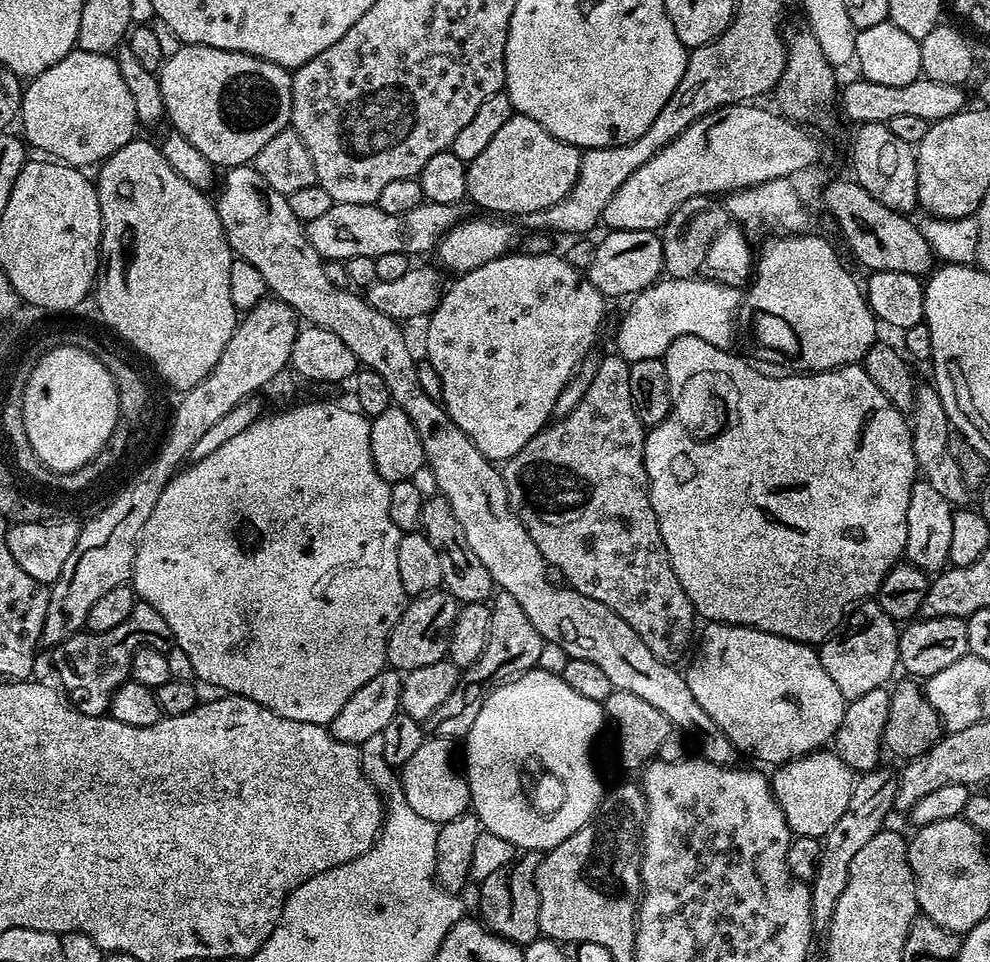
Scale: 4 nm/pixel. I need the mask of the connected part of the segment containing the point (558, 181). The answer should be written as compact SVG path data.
M513 114L510 122L506 122L506 126L498 130L498 134L494 134L494 139L486 146L486 150L482 150L478 158L467 161L467 199L473 200L478 207L485 208L488 211L485 213L499 214L504 218L522 218L531 212L546 210L554 206L554 202L562 202L562 198L566 198L566 194L574 186L578 178L581 155L581 149L554 138L546 130L542 130L542 126L534 122L534 118Z

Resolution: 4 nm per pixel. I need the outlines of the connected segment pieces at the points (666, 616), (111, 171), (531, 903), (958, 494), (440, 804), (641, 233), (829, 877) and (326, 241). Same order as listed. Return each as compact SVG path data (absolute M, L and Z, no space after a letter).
M619 354L611 355L608 357L605 355L601 359L598 374L594 374L594 382L590 382L590 390L586 390L582 402L578 402L578 406L570 410L566 419L556 420L534 438L530 438L530 442L526 442L526 446L522 446L522 450L518 450L518 454L514 454L514 458L510 458L503 465L502 475L513 514L518 518L518 522L522 522L522 526L530 534L534 546L538 546L545 562L555 571L557 568L568 579L565 580L567 587L580 592L586 598L594 598L610 610L614 610L614 614L618 614L618 618L627 622L638 634L638 638L642 638L642 642L650 646L650 650L657 658L672 662L675 661L675 656L680 656L687 650L688 643L690 643L689 648L693 643L692 627L695 626L696 620L698 621L698 613L690 602L686 590L682 590L682 582L678 582L678 574L674 574L674 566L670 566L670 554L666 554L666 542L662 542L662 534L658 530L658 518L652 509L652 499L648 493L648 475L644 465L646 426L638 418L634 410L634 402L630 398L629 361L622 359Z
M137 138L126 142L122 150L110 154L108 159L99 165L100 180L95 181L96 193L98 194L98 206L102 210L102 238L100 239L100 270L96 273L94 285L94 300L100 307L100 316L129 344L137 348L150 363L156 367L156 372L172 388L187 390L198 386L214 370L218 358L222 358L222 350L226 350L226 342L234 334L238 323L238 313L234 302L230 302L230 266L234 259L234 253L227 238L224 236L224 227L216 213L215 203L204 197L201 189L190 186L174 166L164 157L163 151L156 148L148 140Z
M521 851L510 863L502 866L490 878L479 881L480 913L479 919L493 932L504 936L518 945L534 942L541 935L538 918L538 890L536 889L536 871L542 859L541 853Z
M921 383L916 389L914 406L910 413L910 427L919 475L926 482L930 482L930 486L934 486L934 490L938 490L938 494L942 494L942 498L946 498L948 504L967 505L970 500L970 489L966 486L966 482L962 482L958 462L954 462L954 454L950 454L950 438L954 434L954 429L948 421L946 406L942 406L938 390L931 383Z
M438 735L424 739L422 746L414 750L410 762L406 762L398 772L406 802L410 802L413 810L421 818L426 818L426 822L434 822L437 826L469 811L472 802L467 779L457 761L456 764L452 761L452 744L451 739Z
M612 230L598 240L594 258L586 269L588 281L595 286L605 298L625 296L631 298L644 288L651 288L664 272L662 242L656 232L646 230Z
M877 766L872 772L865 772L853 783L850 806L846 806L846 814L834 822L834 826L822 837L820 857L818 858L818 874L810 881L812 889L812 922L817 929L827 929L832 920L834 906L838 906L838 898L846 888L846 878L850 878L850 862L854 862L854 854L874 838L885 827L884 819L888 811L893 811L896 798L896 776L888 773L884 766Z
M333 202L326 214L307 221L306 231L310 246L318 250L325 261L363 256L381 256L382 254L406 254L416 258L423 252L431 253L447 232L461 223L460 204L422 203L406 214L386 214L377 204L337 204Z

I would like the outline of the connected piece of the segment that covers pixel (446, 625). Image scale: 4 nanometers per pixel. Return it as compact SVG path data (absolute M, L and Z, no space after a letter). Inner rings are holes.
M443 590L411 597L405 603L402 618L398 618L388 639L387 667L395 668L397 672L403 674L410 670L418 670L418 666L430 666L430 662L445 659L457 611L458 601Z

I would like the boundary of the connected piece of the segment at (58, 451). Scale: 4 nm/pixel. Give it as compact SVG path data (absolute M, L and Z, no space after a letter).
M66 344L58 346L56 349L52 349L44 354L33 366L33 372L25 384L24 421L26 422L26 438L30 438L30 446L34 450L34 454L38 454L40 461L42 461L50 471L54 473L76 471L80 467L86 466L86 464L95 458L99 451L106 446L107 439L110 438L119 422L119 398L118 390L115 388L114 378L111 377L106 366L88 349Z

